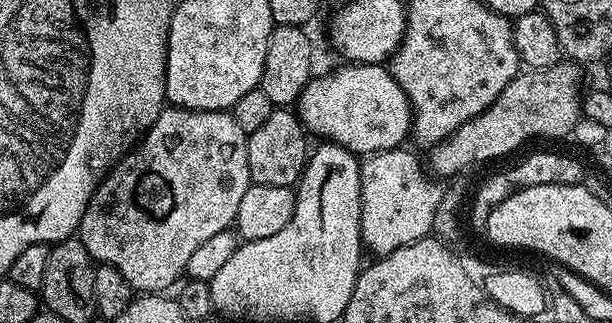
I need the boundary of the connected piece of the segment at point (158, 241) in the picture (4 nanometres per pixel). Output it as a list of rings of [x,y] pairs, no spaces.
[[[166,107],[158,115],[156,122],[148,128],[147,133],[141,136],[135,148],[125,153],[108,170],[108,176],[97,185],[94,195],[80,220],[78,240],[86,247],[86,251],[91,255],[93,262],[109,265],[118,271],[122,271],[126,283],[130,283],[133,290],[144,295],[156,295],[161,291],[168,291],[168,288],[176,280],[179,282],[185,276],[190,263],[190,255],[194,255],[194,251],[198,251],[198,247],[202,247],[202,243],[206,243],[208,239],[218,235],[223,229],[233,228],[238,215],[238,203],[242,203],[242,195],[246,195],[248,186],[251,184],[253,184],[253,179],[250,175],[250,163],[248,162],[248,134],[237,123],[231,112],[219,113],[218,111],[194,111],[193,109]]]

